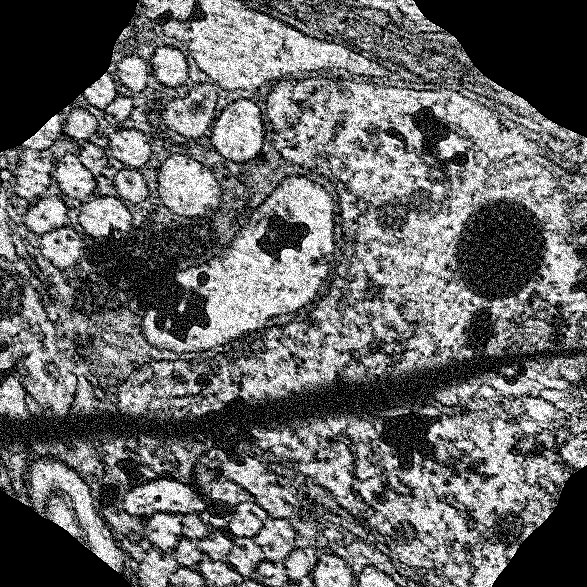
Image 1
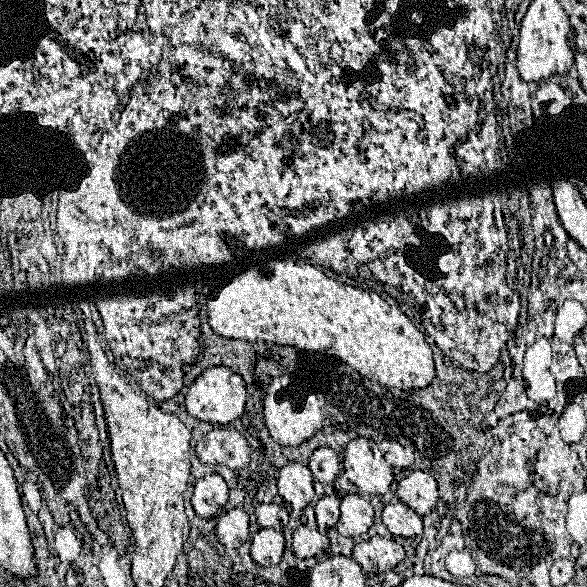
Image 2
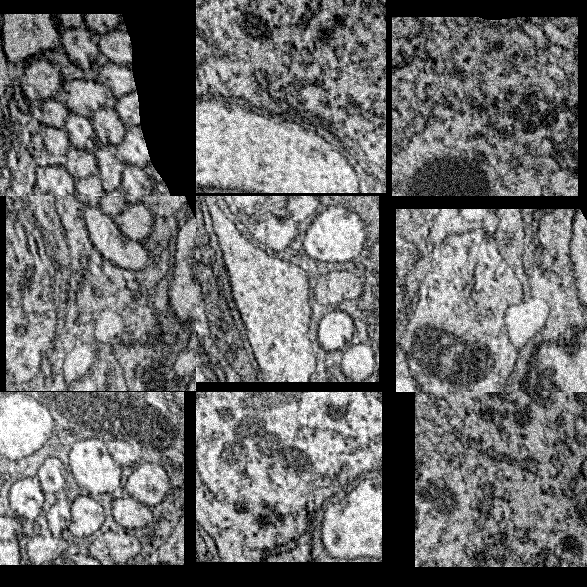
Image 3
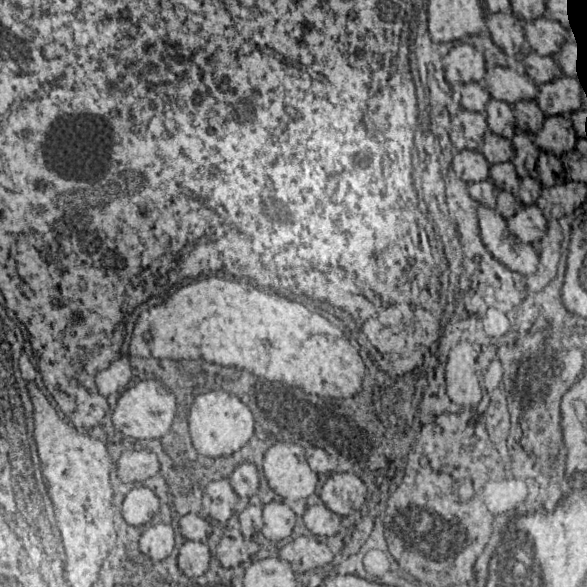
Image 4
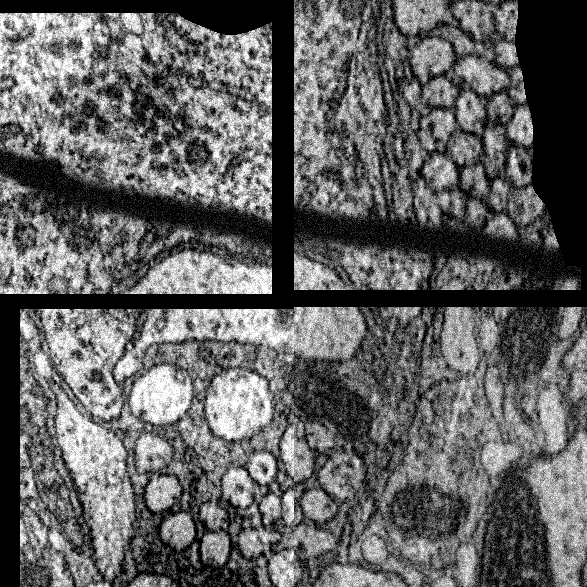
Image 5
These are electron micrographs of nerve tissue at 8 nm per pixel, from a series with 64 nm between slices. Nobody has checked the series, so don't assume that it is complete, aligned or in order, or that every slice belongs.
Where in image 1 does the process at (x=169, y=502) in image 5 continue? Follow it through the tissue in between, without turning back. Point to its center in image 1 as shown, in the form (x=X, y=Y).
(x=169, y=67)

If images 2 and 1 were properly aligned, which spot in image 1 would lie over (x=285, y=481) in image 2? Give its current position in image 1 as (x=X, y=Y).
(x=139, y=140)

